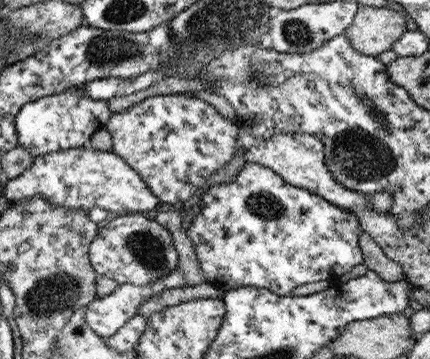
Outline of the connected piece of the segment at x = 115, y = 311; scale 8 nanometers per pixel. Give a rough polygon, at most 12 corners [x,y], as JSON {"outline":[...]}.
{"outline":[[180,266],[152,286],[117,284],[86,306],[84,322],[102,338],[138,314],[150,295],[184,287]]}

